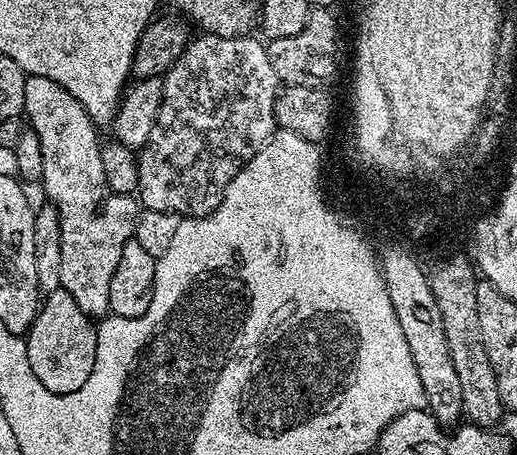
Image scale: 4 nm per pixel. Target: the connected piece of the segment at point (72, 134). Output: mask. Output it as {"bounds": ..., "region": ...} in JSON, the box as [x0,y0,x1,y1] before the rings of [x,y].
{"bounds":[25,77,139,319],"region":[[[47,77],[25,78],[25,111],[28,128],[39,135],[39,145],[43,147],[43,175],[45,193],[50,202],[57,207],[57,218],[61,220],[59,247],[63,264],[59,267],[60,288],[72,295],[83,312],[94,319],[109,313],[109,292],[115,267],[119,267],[119,255],[123,247],[134,240],[139,216],[139,205],[132,196],[114,193],[110,190],[105,174],[105,164],[101,158],[102,142],[97,142],[98,126],[87,115],[83,103],[72,97],[59,83]]]}

